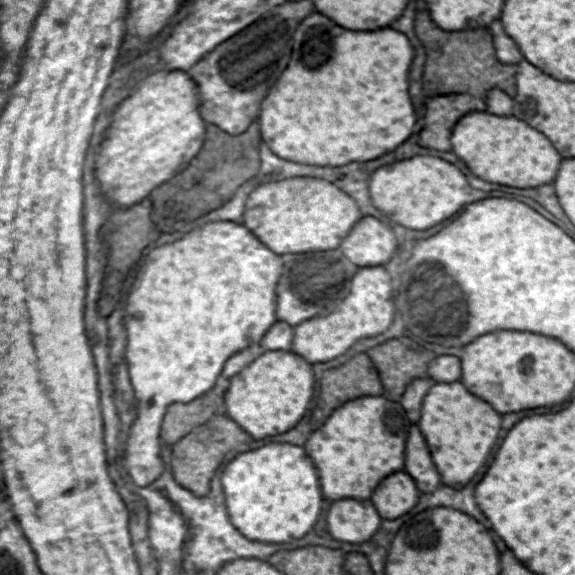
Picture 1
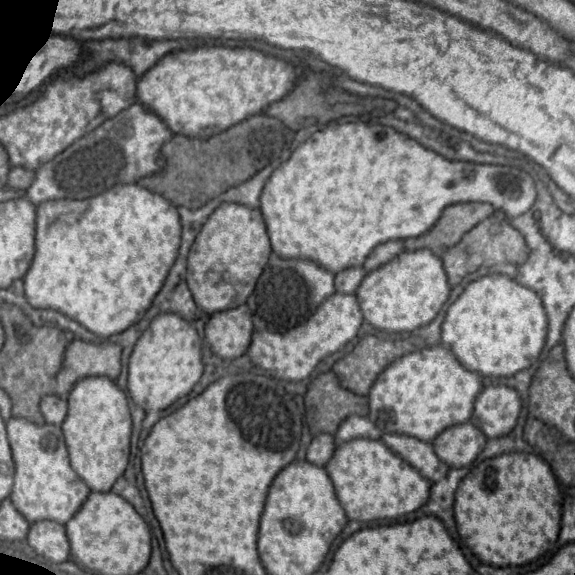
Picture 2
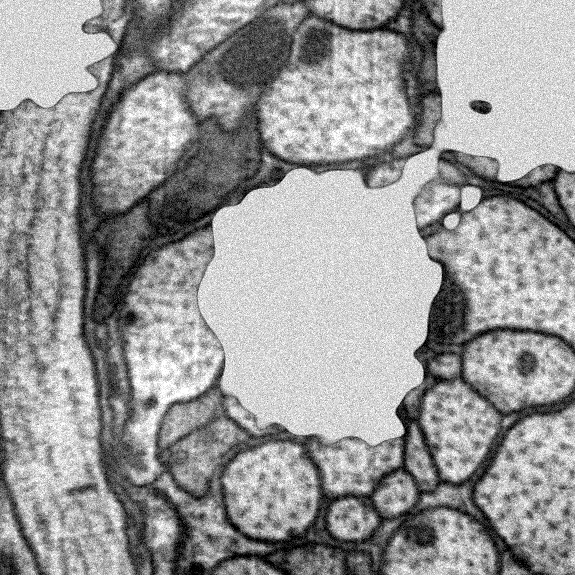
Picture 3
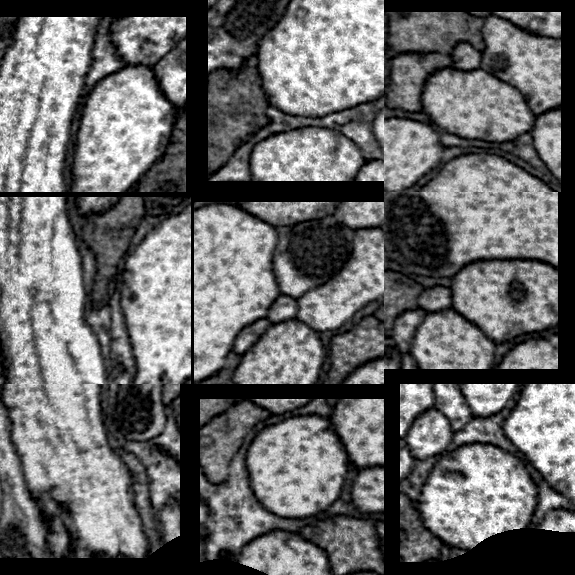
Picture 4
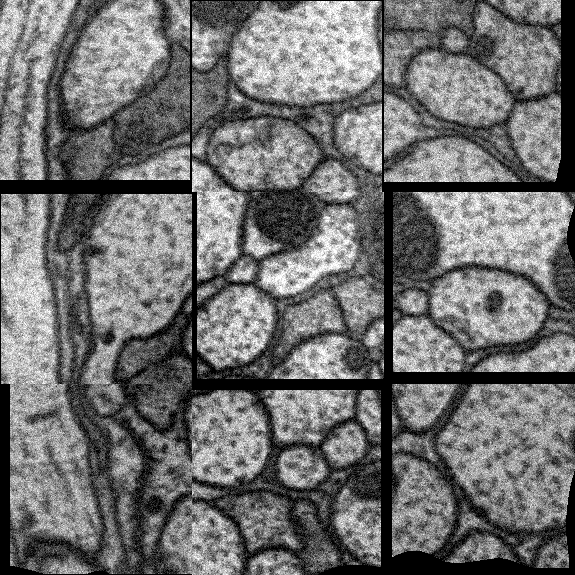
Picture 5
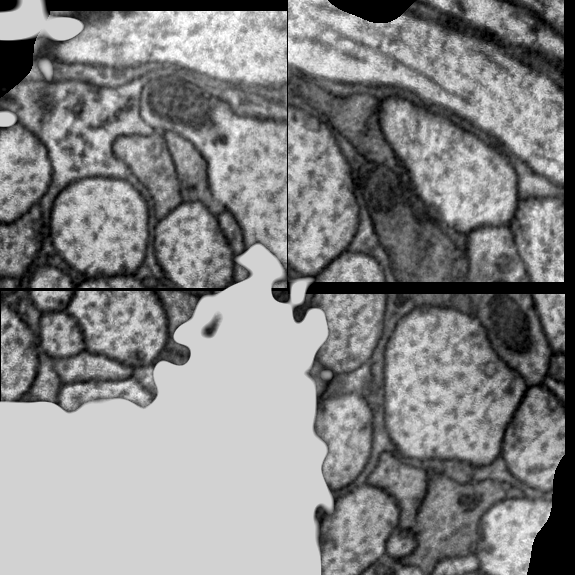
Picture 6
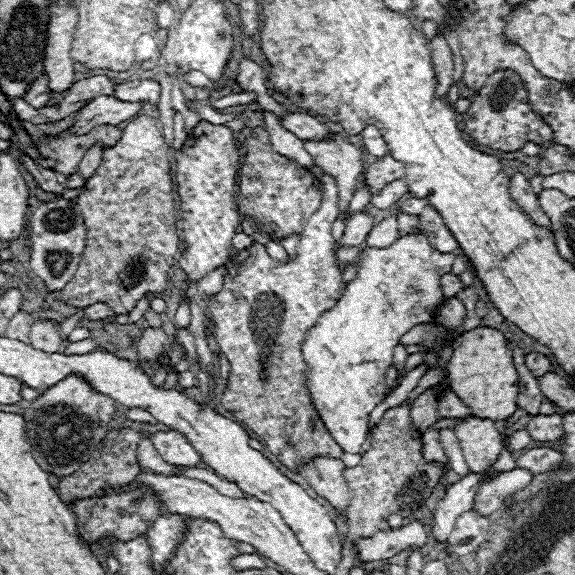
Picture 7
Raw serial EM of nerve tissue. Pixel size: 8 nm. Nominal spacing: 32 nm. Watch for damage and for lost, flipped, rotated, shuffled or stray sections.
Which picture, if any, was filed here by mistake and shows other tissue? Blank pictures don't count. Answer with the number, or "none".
7

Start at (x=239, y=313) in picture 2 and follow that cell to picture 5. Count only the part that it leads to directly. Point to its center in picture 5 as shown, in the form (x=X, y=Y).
(x=332, y=186)

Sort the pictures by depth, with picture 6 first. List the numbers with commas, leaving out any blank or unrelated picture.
6, 4, 2, 3, 5, 1

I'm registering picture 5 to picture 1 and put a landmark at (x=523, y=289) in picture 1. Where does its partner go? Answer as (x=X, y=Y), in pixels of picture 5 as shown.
(x=494, y=227)

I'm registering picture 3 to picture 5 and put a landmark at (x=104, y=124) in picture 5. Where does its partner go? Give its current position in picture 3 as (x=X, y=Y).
(x=139, y=204)

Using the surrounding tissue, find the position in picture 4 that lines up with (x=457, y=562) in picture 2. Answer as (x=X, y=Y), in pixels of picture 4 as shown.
(x=543, y=462)

